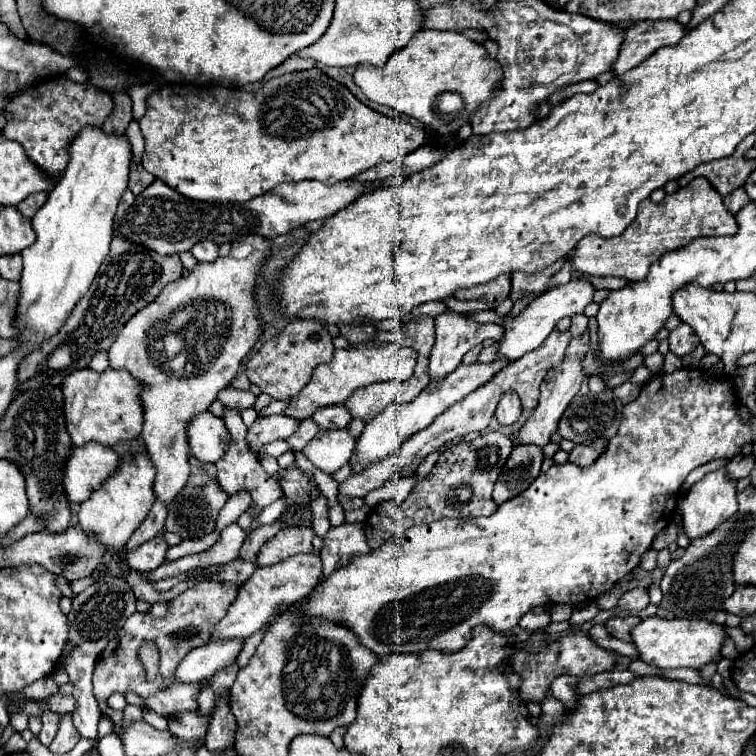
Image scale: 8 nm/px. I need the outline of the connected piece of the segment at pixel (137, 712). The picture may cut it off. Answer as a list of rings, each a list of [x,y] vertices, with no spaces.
[[[127,704],[123,711],[123,722],[126,725],[130,725],[134,721],[139,721],[143,719],[142,708],[139,706],[134,706]]]

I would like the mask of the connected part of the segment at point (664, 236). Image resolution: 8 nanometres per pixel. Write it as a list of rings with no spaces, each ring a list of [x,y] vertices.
[[[696,177],[686,187],[664,197],[662,203],[652,203],[644,199],[638,205],[636,219],[626,227],[626,231],[612,239],[602,239],[594,235],[586,235],[578,241],[572,251],[570,265],[578,275],[614,275],[624,277],[628,281],[640,281],[648,275],[648,267],[660,259],[664,253],[688,245],[688,241],[696,237],[712,237],[712,235],[732,235],[736,233],[736,219],[726,211],[722,197],[704,181],[704,177]]]

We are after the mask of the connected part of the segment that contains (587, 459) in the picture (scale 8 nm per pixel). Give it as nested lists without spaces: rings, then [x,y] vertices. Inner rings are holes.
[[[598,439],[594,441],[592,445],[576,445],[572,451],[570,451],[570,463],[576,463],[576,465],[590,465],[594,461],[594,457],[598,457],[606,447],[606,441],[604,439]]]

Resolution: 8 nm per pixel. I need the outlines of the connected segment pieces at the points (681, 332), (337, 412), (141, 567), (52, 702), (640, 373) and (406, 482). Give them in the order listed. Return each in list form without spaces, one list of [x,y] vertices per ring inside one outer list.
[[[680,323],[668,337],[670,341],[670,351],[676,353],[678,357],[684,357],[686,353],[692,353],[698,345],[698,335],[692,331],[690,325]]]
[[[334,405],[334,407],[324,407],[324,409],[318,409],[314,415],[312,415],[314,423],[326,431],[326,429],[346,429],[348,423],[352,421],[350,413],[344,409],[344,405]]]
[[[158,535],[152,541],[146,541],[144,545],[140,545],[136,551],[128,553],[126,563],[128,563],[130,569],[146,573],[146,571],[160,567],[166,561],[168,549],[170,549],[170,545],[166,543],[166,539],[162,535]]]
[[[56,693],[56,695],[52,695],[52,697],[48,699],[48,707],[50,707],[52,711],[56,711],[58,715],[68,715],[68,713],[72,713],[72,709],[74,709],[72,695],[64,697],[64,695]]]
[[[638,366],[632,373],[630,381],[638,384],[639,386],[644,386],[651,379],[650,371],[644,366]]]
[[[396,477],[392,481],[388,481],[388,485],[382,485],[380,489],[374,489],[372,493],[368,493],[364,497],[366,505],[368,507],[374,507],[382,501],[388,501],[388,499],[394,499],[394,501],[404,501],[408,497],[408,493],[412,491],[414,487],[414,479],[412,477]]]

